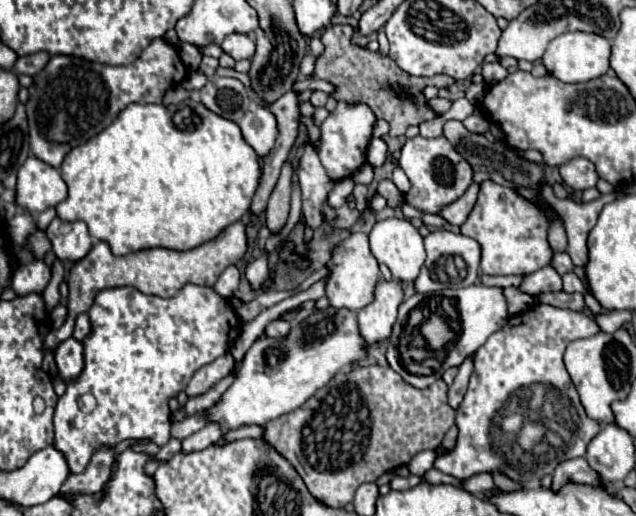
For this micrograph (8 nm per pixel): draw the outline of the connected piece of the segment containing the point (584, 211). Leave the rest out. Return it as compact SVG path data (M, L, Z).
M544 187L542 195L548 203L554 203L556 211L562 215L564 223L566 223L566 233L568 233L568 255L572 257L572 263L576 267L584 267L588 263L588 233L590 229L596 225L598 213L600 209L614 201L618 195L616 193L608 193L608 195L600 195L596 201L590 203L576 203L572 199L556 199L556 195L552 193L552 187Z

